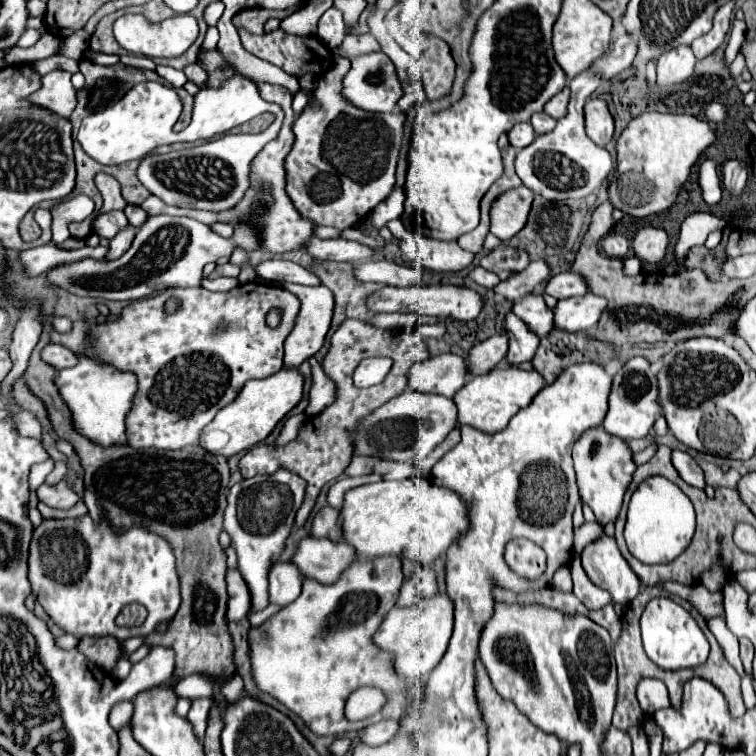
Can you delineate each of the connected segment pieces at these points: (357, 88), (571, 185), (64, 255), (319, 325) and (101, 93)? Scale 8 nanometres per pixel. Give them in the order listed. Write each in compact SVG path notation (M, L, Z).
M369 52L351 58L351 70L343 78L343 98L365 112L393 112L395 104L403 96L401 82L395 66L385 52Z
M589 70L575 76L569 82L571 88L571 102L569 102L569 112L561 120L557 120L555 130L537 136L531 146L523 148L517 152L515 158L515 170L521 182L533 190L535 194L547 198L547 200L567 200L567 198L585 198L593 194L603 180L613 172L613 158L611 154L603 148L591 142L585 134L585 116L583 116L583 106L587 98L595 92L599 86L599 78L591 74Z
M45 244L39 248L29 248L25 252L19 252L19 262L21 262L27 278L37 278L57 264L75 262L75 260L81 260L87 256L103 258L107 254L107 250L109 250L107 246L97 246L97 248L85 246L79 250L63 250L63 248L57 248L55 244Z
M271 282L275 286L281 286L289 292L293 292L299 300L301 300L301 310L299 316L295 320L295 326L291 330L291 334L285 340L285 366L299 366L303 364L305 358L317 354L323 344L325 344L325 336L329 332L331 326L331 318L333 318L333 308L335 308L335 296L331 294L331 290L327 290L325 286L299 286L299 284L287 284L287 282Z
M88 59L80 60L79 70L85 76L85 88L77 94L79 104L69 118L73 122L73 132L79 130L79 124L85 116L93 114L95 110L113 106L133 86L147 80L147 70L126 68L121 63L119 65L105 67Z

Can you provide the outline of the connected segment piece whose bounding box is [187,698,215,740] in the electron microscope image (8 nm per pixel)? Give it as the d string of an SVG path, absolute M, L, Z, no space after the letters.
M201 698L201 700L193 700L191 710L187 714L187 720L191 722L195 736L201 740L205 736L205 728L207 728L207 720L211 710L215 708L215 702L211 698Z

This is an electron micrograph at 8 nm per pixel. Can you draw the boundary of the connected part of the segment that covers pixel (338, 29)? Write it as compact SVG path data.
M329 8L321 20L319 20L319 28L317 28L317 38L329 46L331 50L339 48L343 38L345 38L345 20L343 14L337 8Z

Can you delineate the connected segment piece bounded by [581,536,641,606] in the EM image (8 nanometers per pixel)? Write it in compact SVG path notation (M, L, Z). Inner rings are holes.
M603 536L581 552L589 580L611 594L613 604L627 606L639 592L639 578L623 560L613 538Z

